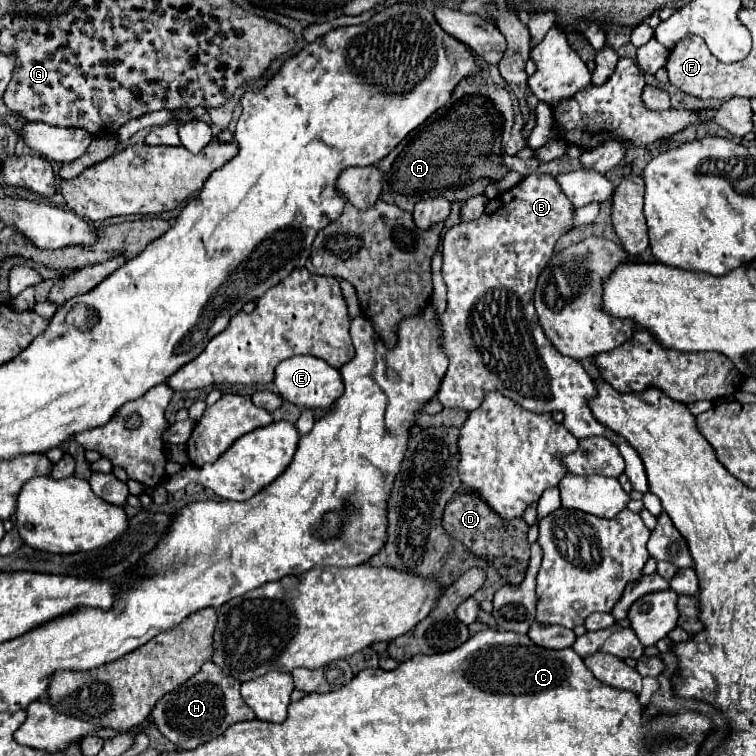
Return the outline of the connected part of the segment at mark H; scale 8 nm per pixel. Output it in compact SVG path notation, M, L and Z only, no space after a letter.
M206 661L194 677L164 695L152 711L152 723L178 749L196 749L198 745L222 735L230 725L250 719L256 719L256 715L240 697L240 681L226 675L214 661Z

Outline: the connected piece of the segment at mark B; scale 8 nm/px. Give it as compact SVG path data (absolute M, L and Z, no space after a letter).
M528 175L510 191L488 201L484 213L478 219L458 223L444 233L442 277L448 287L448 307L442 313L440 321L444 327L444 351L450 357L450 365L442 379L438 401L450 409L474 411L484 403L486 393L496 391L532 413L560 411L564 413L566 429L576 439L604 435L612 443L616 443L626 461L626 475L632 487L640 493L648 493L648 479L638 453L624 439L620 439L610 429L600 425L588 409L588 401L596 395L592 379L588 379L588 373L584 371L580 361L566 359L564 355L558 355L554 347L550 347L550 339L546 339L546 333L542 331L538 315L534 311L532 299L538 275L550 261L558 239L572 229L574 229L574 205L560 191L554 177Z

